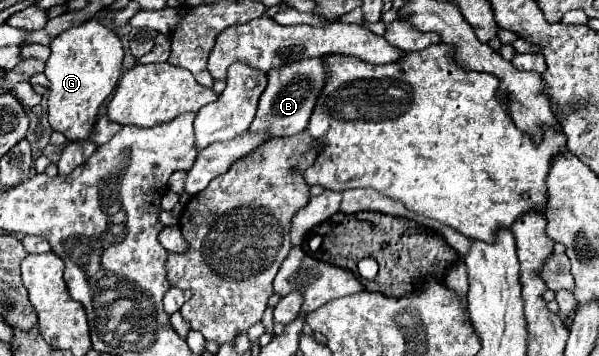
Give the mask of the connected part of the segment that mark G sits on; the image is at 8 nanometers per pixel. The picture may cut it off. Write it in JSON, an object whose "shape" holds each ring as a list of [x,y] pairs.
{"shape":[[[99,18],[71,26],[71,30],[53,38],[51,56],[45,66],[49,80],[47,118],[53,130],[63,132],[69,140],[85,140],[89,136],[99,106],[111,96],[121,78],[123,54],[121,38]]]}

